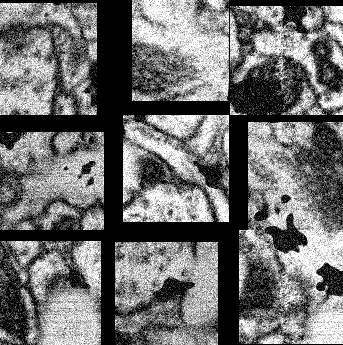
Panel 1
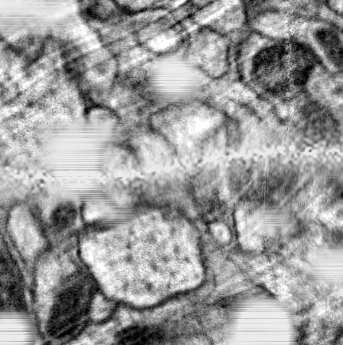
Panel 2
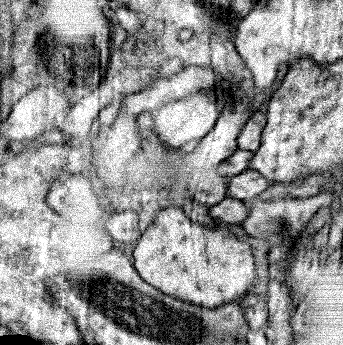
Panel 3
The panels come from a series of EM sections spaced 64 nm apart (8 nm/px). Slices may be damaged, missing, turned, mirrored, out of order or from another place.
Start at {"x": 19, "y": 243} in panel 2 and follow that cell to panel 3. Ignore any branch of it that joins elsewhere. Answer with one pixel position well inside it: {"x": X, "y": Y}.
{"x": 307, "y": 270}

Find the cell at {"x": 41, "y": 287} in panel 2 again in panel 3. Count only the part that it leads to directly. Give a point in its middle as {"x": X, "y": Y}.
{"x": 278, "y": 332}

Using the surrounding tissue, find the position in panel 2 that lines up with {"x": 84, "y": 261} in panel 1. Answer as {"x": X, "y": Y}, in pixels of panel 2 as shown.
{"x": 93, "y": 258}

